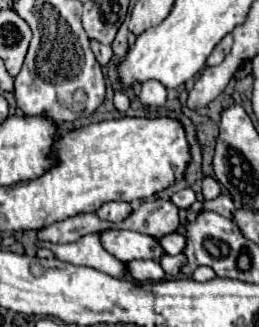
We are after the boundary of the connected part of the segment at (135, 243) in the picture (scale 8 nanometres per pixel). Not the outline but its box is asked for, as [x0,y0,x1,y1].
[100,229,164,263]

